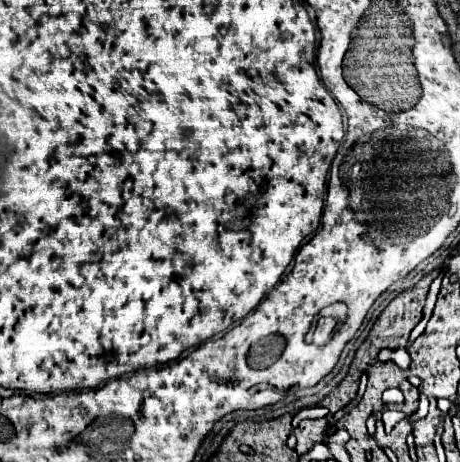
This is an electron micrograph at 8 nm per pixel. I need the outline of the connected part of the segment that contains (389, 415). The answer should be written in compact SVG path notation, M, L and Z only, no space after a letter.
M387 410L382 414L382 422L384 424L385 432L390 433L394 425L400 421L407 419L406 414L399 411Z

